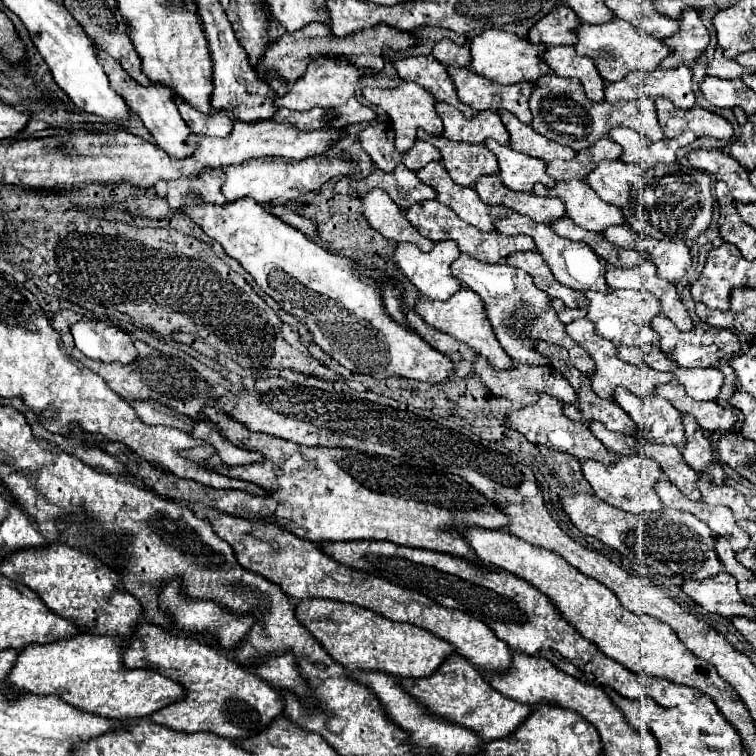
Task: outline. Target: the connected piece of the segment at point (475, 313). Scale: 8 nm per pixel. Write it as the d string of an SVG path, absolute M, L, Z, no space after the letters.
M460 289L458 293L454 293L454 297L450 297L448 301L418 301L416 303L416 313L432 327L436 327L442 333L448 333L452 337L456 337L458 341L468 343L478 355L486 357L494 367L498 369L512 369L514 361L506 355L506 351L500 347L490 321L486 317L486 309L484 303L480 299L480 295L476 295L472 289Z

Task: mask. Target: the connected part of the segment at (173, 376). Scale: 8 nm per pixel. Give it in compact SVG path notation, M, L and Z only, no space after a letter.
M68 309L54 313L54 317L50 319L52 329L56 329L56 331L62 335L66 353L68 353L70 357L74 357L76 361L80 361L82 365L86 365L90 371L98 373L114 393L118 393L120 397L130 399L130 401L154 397L156 401L162 401L162 403L170 405L172 409L176 409L176 411L180 411L180 413L184 413L184 415L188 415L188 417L206 421L206 417L202 417L202 407L210 401L208 387L206 387L204 379L200 377L200 373L198 373L196 369L192 369L184 359L172 357L172 355L164 355L164 353L160 353L160 351L148 347L148 345L142 343L142 341L138 341L138 359L136 359L134 363L130 363L130 365L102 363L102 361L88 359L88 357L84 357L84 353L82 353L80 349L76 349L76 345L74 345L74 339L72 339L72 333L70 333L70 325L74 323L72 317L78 319L78 317L72 315L72 311L68 311Z

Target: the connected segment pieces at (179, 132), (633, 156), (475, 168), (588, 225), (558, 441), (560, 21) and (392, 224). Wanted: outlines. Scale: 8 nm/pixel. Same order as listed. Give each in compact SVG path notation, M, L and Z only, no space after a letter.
M98 49L98 59L110 79L110 87L122 95L122 99L126 101L126 105L142 119L142 123L146 125L146 129L154 135L158 147L162 147L172 159L184 159L184 157L190 157L194 153L194 147L186 143L186 137L190 135L190 127L184 123L184 119L180 117L178 109L176 109L176 103L174 103L174 97L172 93L162 87L162 85L152 85L152 87L142 87L138 85L110 55L106 55L102 49Z
M618 127L610 131L610 137L622 145L624 153L622 153L622 161L624 163L638 163L644 167L654 167L658 163L676 163L676 153L678 149L690 145L696 135L694 133L684 133L676 139L662 139L662 141L650 141L640 137L638 133L634 133L632 129L626 127Z
M418 131L418 139L432 143L442 153L442 163L454 183L474 187L482 175L498 175L496 157L484 145L454 143L446 137L434 137L426 131Z
M586 181L556 183L556 187L534 185L538 197L558 197L566 205L566 215L580 227L604 233L612 225L624 225L624 215L616 205L604 203Z
M540 395L540 399L536 403L532 403L528 407L522 407L520 411L510 413L506 423L508 423L510 429L520 431L532 443L540 443L540 445L546 445L546 447L552 447L552 449L558 449L558 451L566 451L566 453L570 453L570 455L574 455L582 461L594 459L594 461L600 461L604 465L614 465L616 455L606 451L606 447L592 435L588 425L580 425L578 421L570 421L564 415L562 407L564 407L562 401L558 401L550 395Z
M560 5L546 17L542 17L528 33L528 39L532 43L544 43L544 45L576 45L578 37L576 27L580 25L578 15L566 7Z
M374 189L368 191L362 197L364 205L364 217L370 221L372 229L376 229L380 235L384 235L390 241L396 243L414 243L422 251L430 251L434 247L432 241L426 241L404 217L404 211L398 209L398 205L382 191Z

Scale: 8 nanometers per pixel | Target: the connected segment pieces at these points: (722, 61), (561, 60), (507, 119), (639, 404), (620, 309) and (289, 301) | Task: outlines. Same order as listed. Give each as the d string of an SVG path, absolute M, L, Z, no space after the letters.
M718 47L716 53L714 53L714 59L712 63L708 65L708 75L712 77L720 77L720 79L740 79L742 75L746 75L746 67L742 67L740 63L732 61L732 59L726 59L722 55L722 49Z
M550 47L544 53L544 61L556 75L580 79L588 99L604 101L604 81L588 57L576 55L572 47Z
M498 113L502 117L502 123L506 125L508 133L510 133L510 147L514 151L526 153L530 157L538 157L542 161L554 161L554 159L572 159L576 155L576 151L572 151L570 147L558 145L542 135L538 135L530 125L522 125L512 113Z
M618 389L614 401L630 415L640 429L638 439L644 437L650 443L676 445L676 447L686 445L682 415L664 397L656 395L638 399L628 389Z
M614 289L612 293L596 293L596 291L588 291L586 297L590 299L590 305L586 309L568 309L566 305L562 305L562 301L558 299L552 299L552 307L558 315L558 319L568 325L576 319L590 319L594 323L594 329L596 333L602 337L602 339L608 339L612 341L616 347L622 347L622 345L646 345L646 343L658 343L658 333L650 327L652 319L656 315L660 315L662 307L660 303L650 295L650 293L644 293L644 291L624 291L624 289Z
M204 169L198 181L202 183L172 183L168 205L188 215L208 237L216 239L232 259L242 263L258 287L286 313L302 319L314 343L342 367L376 379L406 377L426 383L446 383L450 379L454 363L428 345L418 333L392 321L382 311L376 281L354 275L354 263L310 241L302 231L268 213L254 199L226 201L222 195L222 169Z

